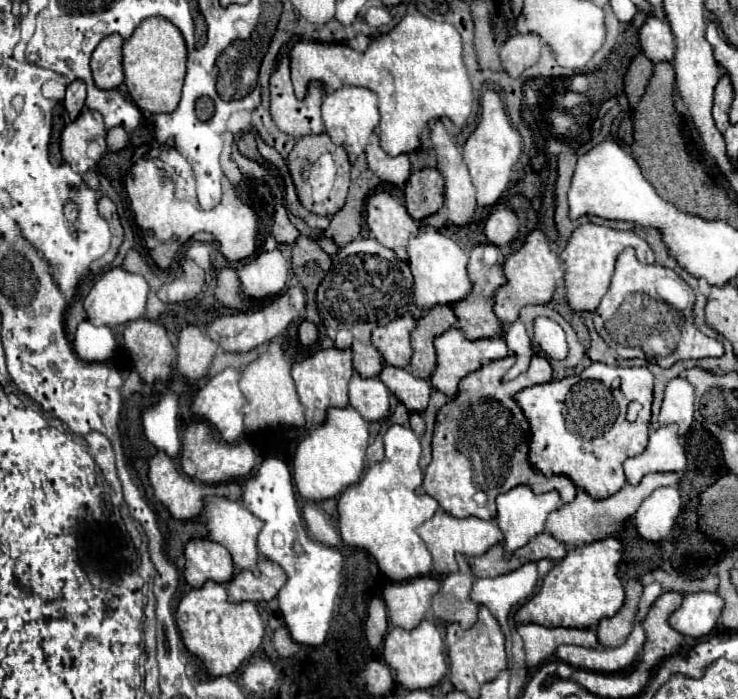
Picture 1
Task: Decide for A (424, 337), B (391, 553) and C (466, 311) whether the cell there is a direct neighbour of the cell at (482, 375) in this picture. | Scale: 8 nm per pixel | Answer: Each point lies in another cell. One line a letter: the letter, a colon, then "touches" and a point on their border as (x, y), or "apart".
A: apart
B: touches (425, 493)
C: apart

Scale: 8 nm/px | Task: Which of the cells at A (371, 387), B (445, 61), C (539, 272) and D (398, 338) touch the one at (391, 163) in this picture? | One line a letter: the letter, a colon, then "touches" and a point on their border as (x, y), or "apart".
A: apart
B: touches (385, 150)
C: apart
D: apart

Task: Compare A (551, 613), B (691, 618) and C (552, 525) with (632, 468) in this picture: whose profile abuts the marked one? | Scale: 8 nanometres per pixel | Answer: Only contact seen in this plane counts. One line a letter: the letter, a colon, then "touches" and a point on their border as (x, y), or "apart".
A: apart
B: apart
C: touches (652, 473)

